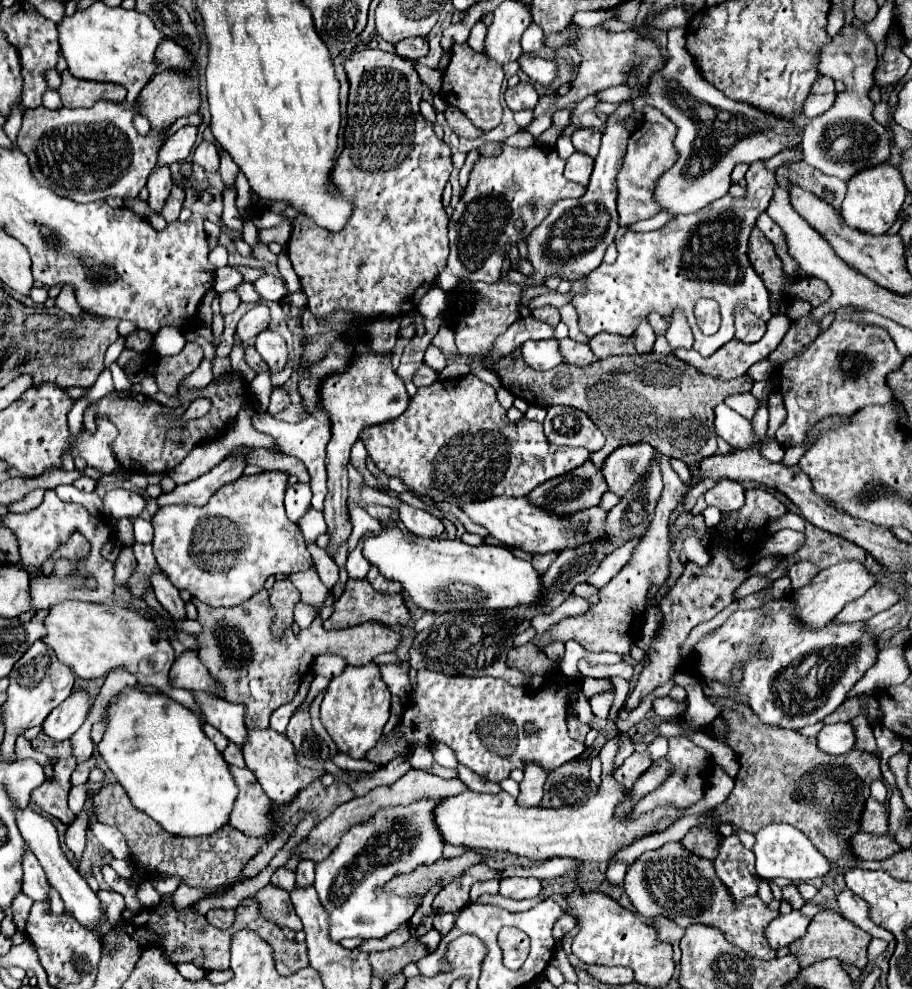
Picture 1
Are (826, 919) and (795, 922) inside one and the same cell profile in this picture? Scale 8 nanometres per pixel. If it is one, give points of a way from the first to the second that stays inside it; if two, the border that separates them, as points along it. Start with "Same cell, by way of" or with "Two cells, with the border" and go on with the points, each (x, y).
Two cells, with the border (789, 947), (793, 942), (795, 942), (795, 940), (802, 938), (806, 934), (807, 928), (811, 923), (811, 919)

